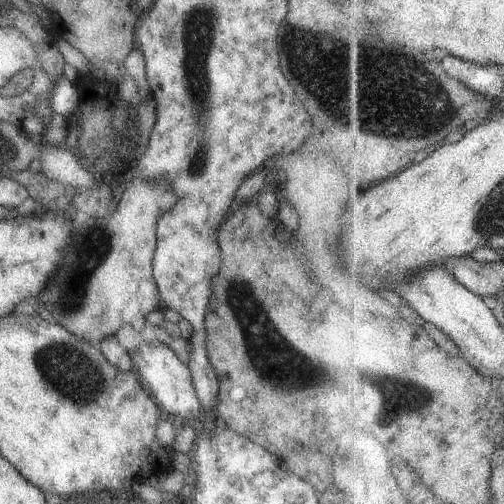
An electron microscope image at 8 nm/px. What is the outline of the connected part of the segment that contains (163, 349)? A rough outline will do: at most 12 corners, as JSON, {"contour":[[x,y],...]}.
{"contour":[[158,338],[139,346],[139,381],[164,414],[203,420],[190,369]]}

